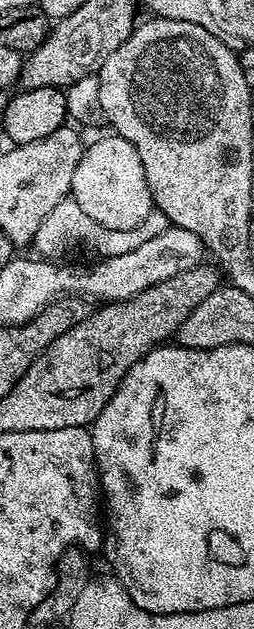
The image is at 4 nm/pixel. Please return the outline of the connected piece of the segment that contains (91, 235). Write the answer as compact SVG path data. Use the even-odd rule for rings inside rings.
M69 194L62 198L62 202L58 202L58 206L54 206L54 210L50 210L50 214L46 214L46 219L43 220L35 234L32 246L33 249L36 248L37 255L53 262L64 258L60 256L74 251L75 248L85 248L86 251L93 252L96 258L107 258L118 254L130 254L130 250L150 242L150 238L162 234L162 230L169 227L166 214L154 210L146 214L146 218L138 222L138 226L130 226L130 230L110 230L94 222L94 218L90 218L90 214L86 214L86 210L82 210L82 206L78 206L78 202Z

